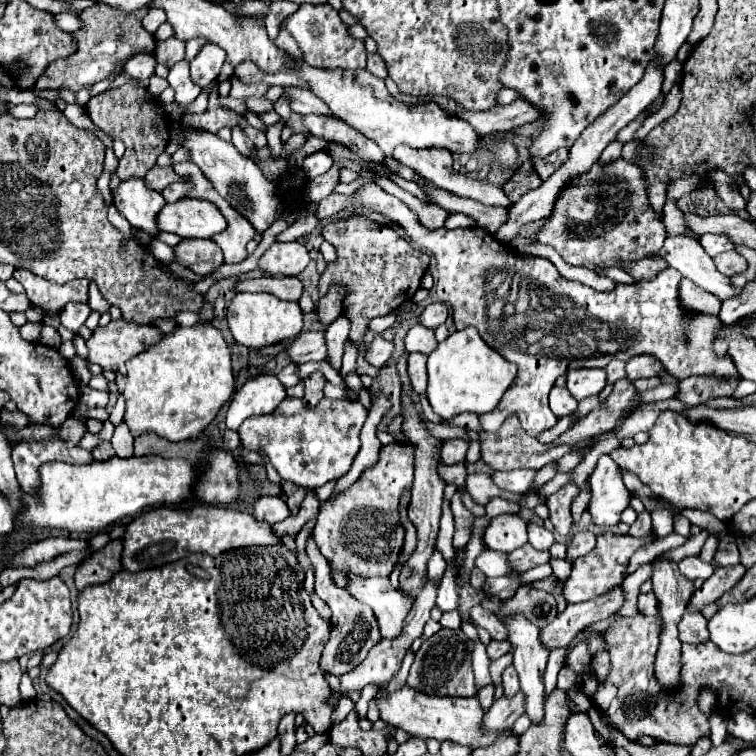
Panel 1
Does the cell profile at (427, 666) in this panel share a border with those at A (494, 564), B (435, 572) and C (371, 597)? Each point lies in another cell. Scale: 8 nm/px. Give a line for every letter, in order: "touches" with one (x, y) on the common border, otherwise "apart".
A: apart
B: apart
C: apart

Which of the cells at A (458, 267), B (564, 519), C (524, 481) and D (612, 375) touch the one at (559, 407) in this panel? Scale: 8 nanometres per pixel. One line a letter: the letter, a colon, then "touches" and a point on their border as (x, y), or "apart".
A: touches (548, 403)
B: apart
C: apart
D: apart

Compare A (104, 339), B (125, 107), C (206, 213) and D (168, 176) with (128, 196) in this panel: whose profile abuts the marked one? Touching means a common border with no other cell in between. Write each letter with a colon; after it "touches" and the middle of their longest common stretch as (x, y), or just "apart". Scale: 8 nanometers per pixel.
A: apart
B: touches (133, 176)
C: touches (156, 217)
D: touches (150, 187)

